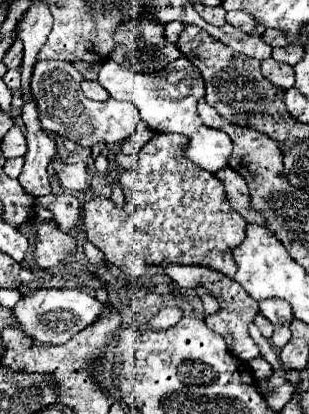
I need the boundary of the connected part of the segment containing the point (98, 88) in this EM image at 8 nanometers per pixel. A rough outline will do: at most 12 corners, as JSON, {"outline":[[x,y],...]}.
{"outline":[[82,81],[80,89],[88,99],[106,101],[110,95],[98,81]]}

